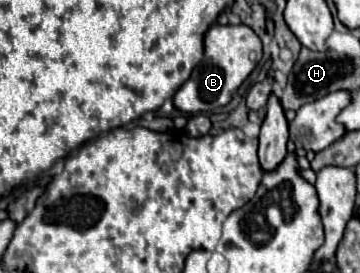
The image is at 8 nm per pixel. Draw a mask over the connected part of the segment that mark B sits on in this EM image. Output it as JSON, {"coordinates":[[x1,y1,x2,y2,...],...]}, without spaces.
{"coordinates":[[212,24,204,36,204,58,192,70,188,82,174,94,174,106,186,114,212,112,220,106,226,106,232,100,234,92,240,88,240,84,256,68,256,62,250,58,254,50,262,50,262,44,252,28,244,24,238,26]]}

